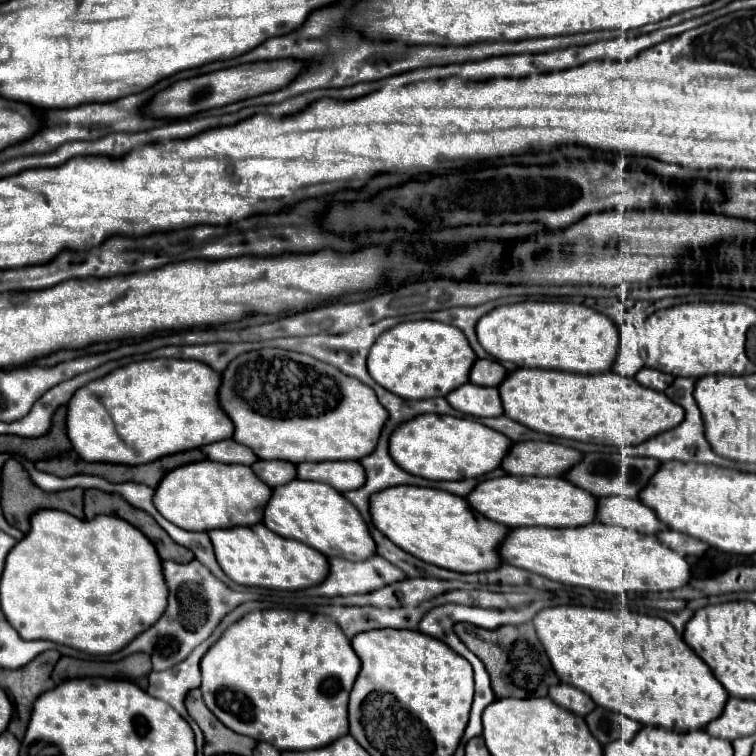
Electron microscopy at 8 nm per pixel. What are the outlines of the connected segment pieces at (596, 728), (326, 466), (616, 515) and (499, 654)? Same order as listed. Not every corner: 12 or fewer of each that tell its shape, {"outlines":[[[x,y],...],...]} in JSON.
{"outlines":[[[596,708],[586,724],[602,746],[630,742],[640,726]],[[304,462],[300,480],[324,482],[338,492],[364,486],[360,462]],[[600,498],[600,522],[642,534],[666,530],[652,508]],[[530,622],[454,632],[486,666],[496,698],[558,684]]]}

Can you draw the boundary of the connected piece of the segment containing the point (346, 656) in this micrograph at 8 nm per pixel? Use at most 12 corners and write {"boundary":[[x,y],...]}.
{"boundary":[[246,614],[202,658],[232,732],[348,734],[358,656],[330,618]]}

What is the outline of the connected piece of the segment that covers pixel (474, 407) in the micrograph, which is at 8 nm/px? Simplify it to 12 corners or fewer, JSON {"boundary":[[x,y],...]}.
{"boundary":[[468,384],[446,400],[476,418],[504,414],[498,388]]}

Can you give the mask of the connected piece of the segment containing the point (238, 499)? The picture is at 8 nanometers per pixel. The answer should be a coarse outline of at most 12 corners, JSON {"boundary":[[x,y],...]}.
{"boundary":[[248,466],[168,472],[156,508],[184,530],[254,526],[272,498]]}

